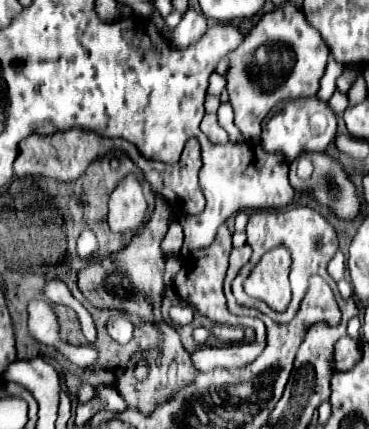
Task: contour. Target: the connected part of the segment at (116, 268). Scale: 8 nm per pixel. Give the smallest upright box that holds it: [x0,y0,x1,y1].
[79,199,171,323]

